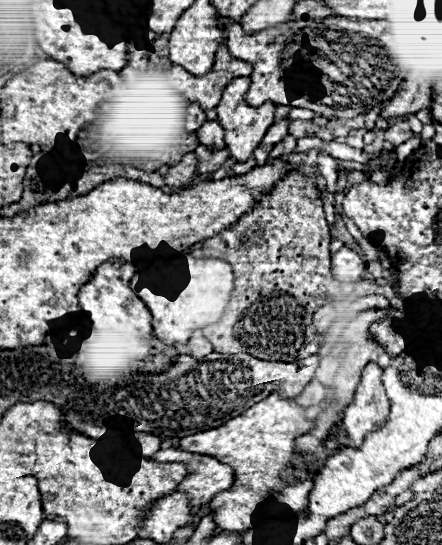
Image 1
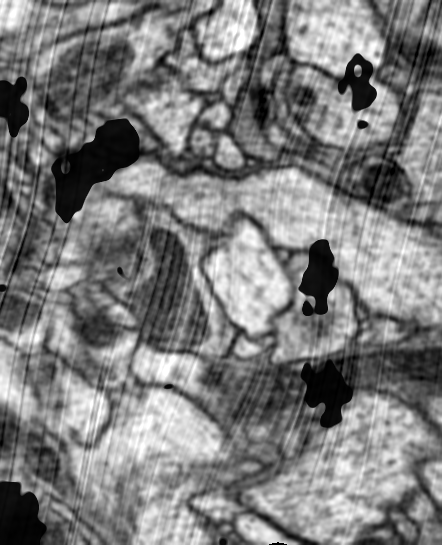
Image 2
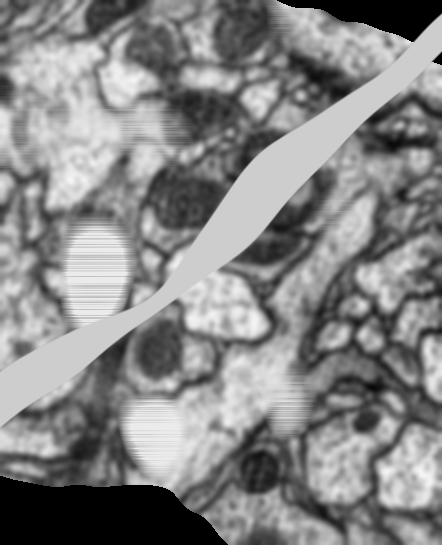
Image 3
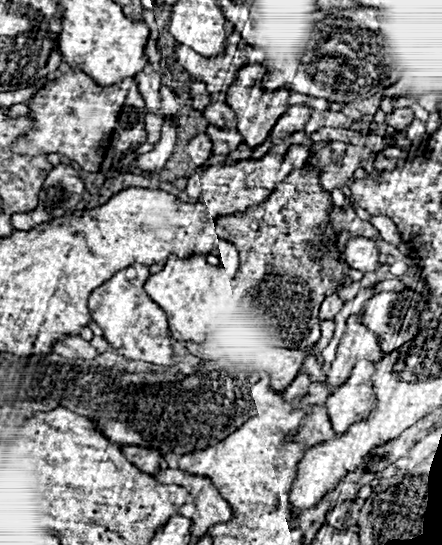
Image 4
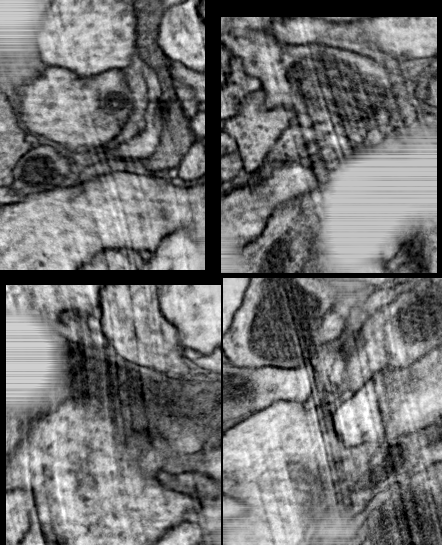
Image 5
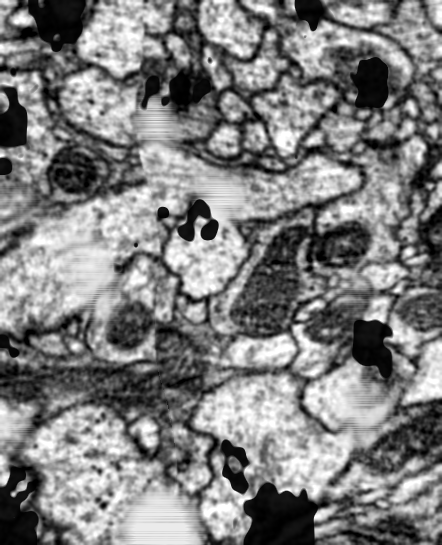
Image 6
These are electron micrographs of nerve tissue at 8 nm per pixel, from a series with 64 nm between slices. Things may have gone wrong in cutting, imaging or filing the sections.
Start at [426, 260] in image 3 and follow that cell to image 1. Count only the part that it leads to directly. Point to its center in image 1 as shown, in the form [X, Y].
[245, 127]

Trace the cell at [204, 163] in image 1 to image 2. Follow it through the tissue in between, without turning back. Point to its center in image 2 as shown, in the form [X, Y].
[201, 144]

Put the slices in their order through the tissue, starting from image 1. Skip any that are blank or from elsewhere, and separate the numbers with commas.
1, 4, 5, 2, 6, 3

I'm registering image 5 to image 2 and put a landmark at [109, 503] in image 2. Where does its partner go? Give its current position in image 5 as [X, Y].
[332, 499]

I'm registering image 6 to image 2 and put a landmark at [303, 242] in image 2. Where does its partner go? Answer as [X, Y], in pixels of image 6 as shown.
[144, 246]

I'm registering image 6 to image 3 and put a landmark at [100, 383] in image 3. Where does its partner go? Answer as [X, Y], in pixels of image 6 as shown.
[82, 385]

